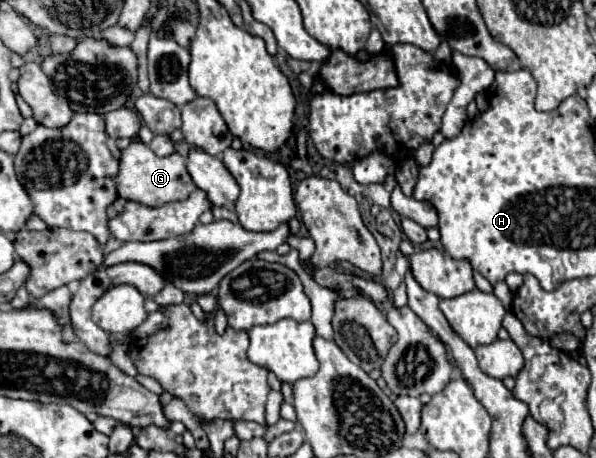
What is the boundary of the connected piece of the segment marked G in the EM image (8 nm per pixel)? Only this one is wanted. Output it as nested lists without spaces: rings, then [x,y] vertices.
[[[133,140],[125,150],[121,150],[119,172],[117,172],[117,178],[113,178],[113,182],[117,182],[119,198],[133,200],[133,202],[139,202],[143,206],[153,206],[153,208],[163,206],[167,202],[175,202],[175,200],[185,200],[193,190],[197,190],[197,186],[193,184],[185,168],[185,158],[181,154],[175,152],[171,156],[159,158],[141,140]]]

